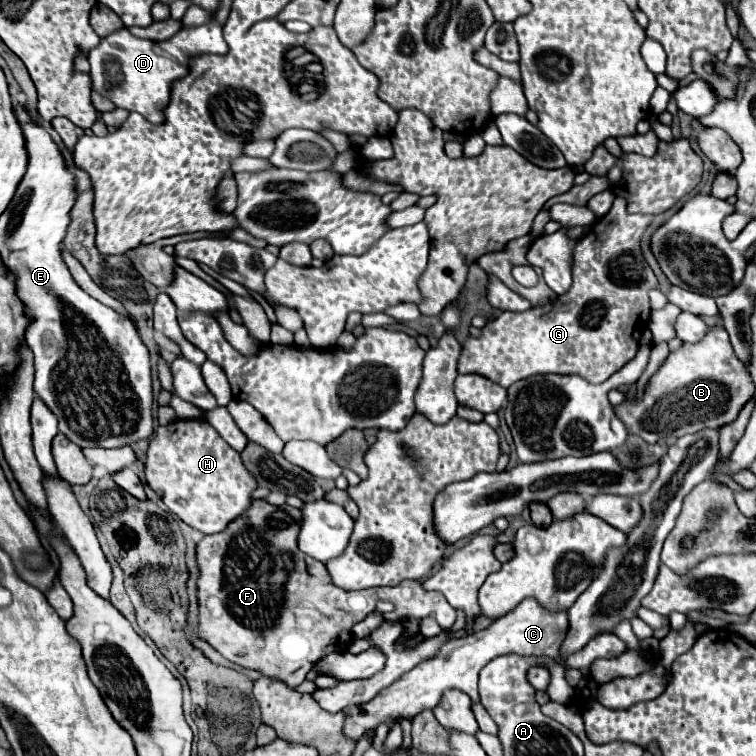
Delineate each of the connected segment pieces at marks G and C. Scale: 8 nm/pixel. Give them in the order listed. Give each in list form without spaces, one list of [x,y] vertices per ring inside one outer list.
[[[618,197],[612,205],[612,209],[602,217],[598,219],[594,225],[590,225],[590,229],[584,233],[584,237],[578,241],[576,249],[574,249],[574,263],[572,263],[572,273],[574,273],[574,283],[570,287],[568,293],[560,295],[558,301],[554,305],[546,305],[546,307],[532,307],[528,311],[522,311],[522,313],[514,313],[514,311],[502,311],[494,321],[490,321],[484,329],[482,329],[482,335],[476,339],[476,337],[468,337],[462,345],[462,357],[460,357],[460,373],[480,373],[484,377],[488,377],[490,381],[502,385],[502,387],[510,387],[512,383],[520,381],[520,379],[526,379],[526,377],[532,377],[532,375],[544,375],[544,373],[558,373],[558,375],[578,375],[582,379],[586,379],[588,383],[604,383],[612,373],[616,373],[620,367],[624,367],[638,351],[638,341],[640,341],[640,321],[642,325],[646,325],[648,317],[650,317],[650,297],[648,293],[652,289],[658,289],[658,279],[654,275],[654,271],[650,269],[650,265],[644,261],[644,257],[638,259],[638,251],[640,251],[640,245],[638,245],[638,239],[642,239],[644,231],[648,229],[648,225],[652,223],[654,215],[632,215],[628,213],[628,207],[626,207],[626,199],[624,197]]]
[[[522,601],[514,613],[508,613],[508,617],[500,617],[494,621],[488,629],[470,633],[460,639],[452,639],[438,651],[436,657],[430,661],[422,661],[422,665],[416,665],[410,673],[404,673],[394,685],[382,689],[374,701],[368,701],[364,705],[364,715],[358,711],[358,707],[344,709],[348,713],[344,733],[352,739],[360,739],[364,733],[374,733],[378,723],[392,721],[396,723],[400,717],[412,719],[426,707],[436,707],[442,699],[442,695],[448,689],[458,689],[466,693],[474,703],[480,703],[478,695],[478,673],[480,669],[492,661],[494,657],[518,653],[518,655],[558,655],[558,645],[562,637],[566,635],[566,611],[564,613],[546,613],[546,609],[538,609],[536,601]]]

